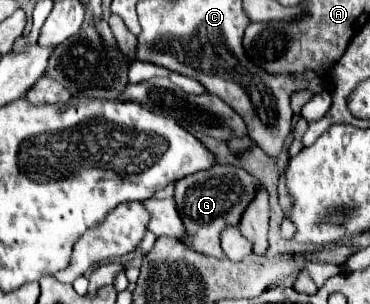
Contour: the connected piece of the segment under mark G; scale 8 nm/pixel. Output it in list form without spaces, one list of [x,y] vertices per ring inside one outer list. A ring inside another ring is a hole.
[[[215,164],[209,170],[195,172],[175,182],[173,198],[177,204],[177,212],[185,226],[185,236],[181,242],[195,252],[223,258],[223,250],[219,246],[219,232],[229,224],[239,224],[241,210],[245,210],[249,198],[253,198],[253,190],[259,182],[239,166],[233,164]]]

